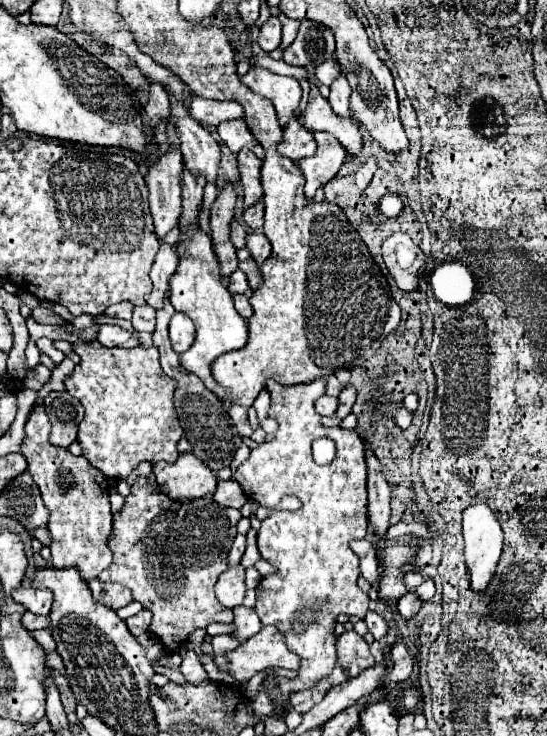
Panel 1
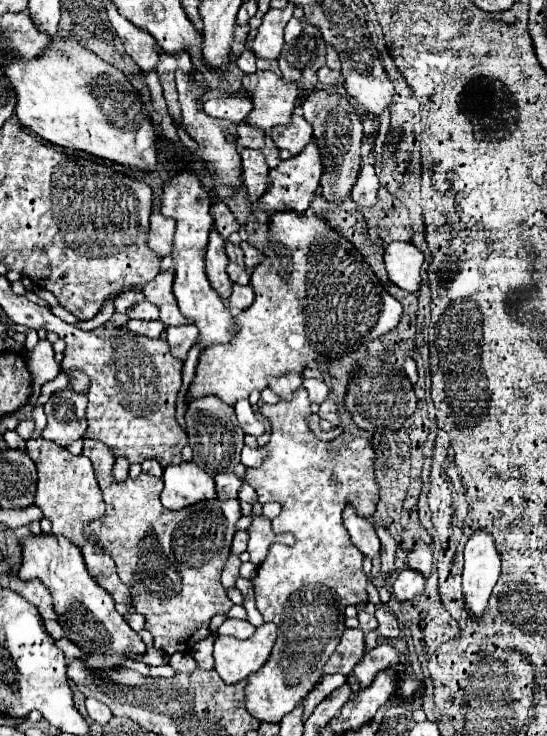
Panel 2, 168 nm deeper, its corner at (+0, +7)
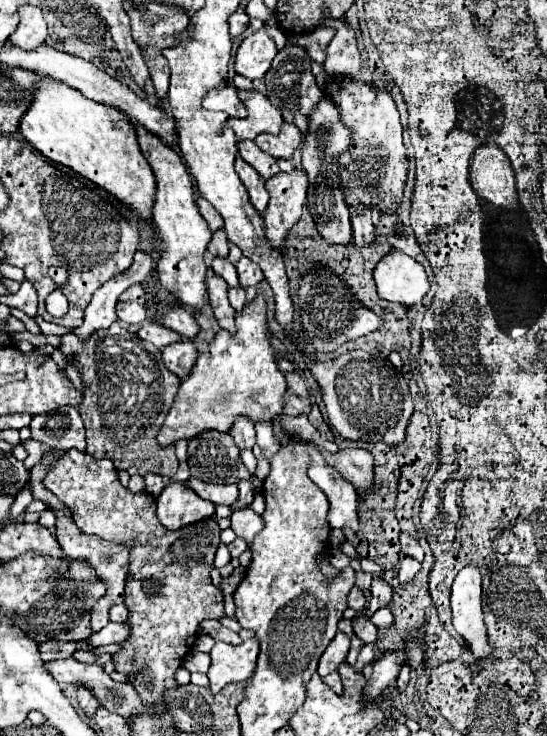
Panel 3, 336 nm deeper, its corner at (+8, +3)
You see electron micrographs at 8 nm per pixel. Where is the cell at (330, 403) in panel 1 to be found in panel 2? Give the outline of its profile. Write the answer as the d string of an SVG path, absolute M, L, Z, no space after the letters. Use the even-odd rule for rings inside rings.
M305 378L303 380L303 388L307 390L309 400L315 402L315 404L321 404L329 396L327 384L323 380L317 380L317 378Z

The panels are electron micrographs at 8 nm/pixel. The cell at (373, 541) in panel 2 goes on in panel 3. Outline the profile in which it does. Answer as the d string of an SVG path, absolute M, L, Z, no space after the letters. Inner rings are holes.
M311 448L311 466L309 478L325 490L329 498L329 524L331 528L351 528L355 534L359 532L359 518L357 518L357 492L355 488L343 480L335 468L329 468L317 448Z

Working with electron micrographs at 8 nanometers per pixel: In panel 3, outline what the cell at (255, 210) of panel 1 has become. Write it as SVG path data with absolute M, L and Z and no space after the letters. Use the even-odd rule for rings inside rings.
M301 168L291 172L279 172L265 182L271 198L263 214L265 236L275 246L281 248L285 232L301 218L301 210L307 198L307 176Z

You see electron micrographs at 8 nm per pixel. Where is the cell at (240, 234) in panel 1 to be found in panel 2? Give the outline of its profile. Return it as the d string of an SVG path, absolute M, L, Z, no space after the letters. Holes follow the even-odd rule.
M223 202L213 204L213 218L215 218L215 230L223 238L229 238L233 232L239 232L239 228L241 228L239 222L235 220L233 212Z

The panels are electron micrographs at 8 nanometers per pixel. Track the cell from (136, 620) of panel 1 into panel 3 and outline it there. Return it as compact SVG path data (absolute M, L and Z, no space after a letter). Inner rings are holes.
M109 622L105 628L101 628L99 632L91 634L91 646L103 646L103 644L111 644L111 642L125 642L129 638L129 624L117 624L117 622Z

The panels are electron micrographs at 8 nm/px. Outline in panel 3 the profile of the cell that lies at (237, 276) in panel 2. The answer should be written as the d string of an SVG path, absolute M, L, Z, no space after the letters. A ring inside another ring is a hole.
M215 258L213 264L211 264L211 268L213 268L215 274L219 274L229 286L239 286L237 270L235 270L235 266L233 266L229 260L225 260L225 258Z

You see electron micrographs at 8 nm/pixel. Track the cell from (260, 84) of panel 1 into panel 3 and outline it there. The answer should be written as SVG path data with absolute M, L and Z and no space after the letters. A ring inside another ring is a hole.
M237 90L237 96L247 108L247 118L229 118L227 126L233 128L239 140L255 140L257 134L277 134L283 124L281 110L259 90Z

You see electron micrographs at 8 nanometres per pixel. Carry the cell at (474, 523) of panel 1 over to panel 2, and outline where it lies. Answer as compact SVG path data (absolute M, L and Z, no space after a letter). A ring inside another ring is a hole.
M477 530L465 544L463 600L473 618L481 618L491 590L501 574L499 554L487 530Z

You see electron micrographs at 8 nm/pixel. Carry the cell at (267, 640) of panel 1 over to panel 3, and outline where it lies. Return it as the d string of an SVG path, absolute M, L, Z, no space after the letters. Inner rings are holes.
M249 638L239 646L215 642L211 648L211 668L207 672L211 692L217 694L223 686L245 682L255 672L255 662L259 654L259 640Z

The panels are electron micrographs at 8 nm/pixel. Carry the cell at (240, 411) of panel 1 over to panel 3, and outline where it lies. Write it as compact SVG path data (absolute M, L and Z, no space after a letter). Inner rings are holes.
M237 416L235 424L231 426L231 436L239 448L253 448L255 446L253 422L247 416Z

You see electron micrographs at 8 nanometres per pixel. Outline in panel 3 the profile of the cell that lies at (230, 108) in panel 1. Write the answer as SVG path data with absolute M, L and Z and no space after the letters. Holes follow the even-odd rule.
M229 86L221 88L217 92L209 92L209 96L205 96L205 100L203 100L203 108L213 110L213 112L221 110L233 118L245 118L247 116L243 102L235 94L235 88L229 88Z

